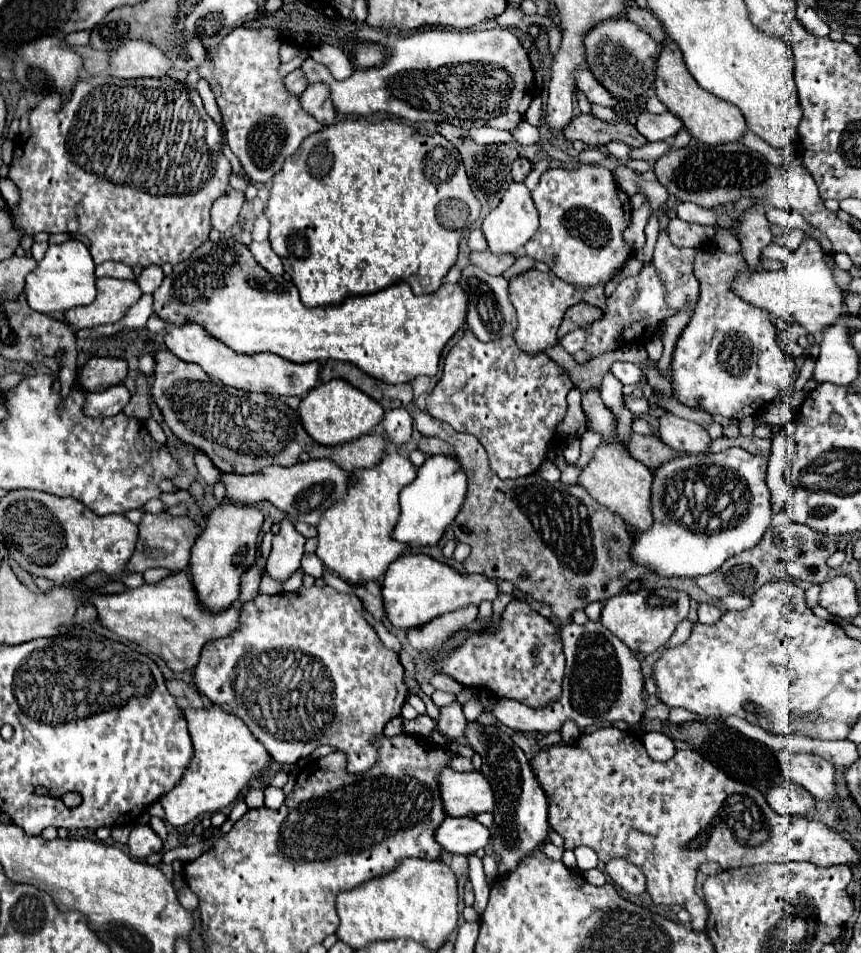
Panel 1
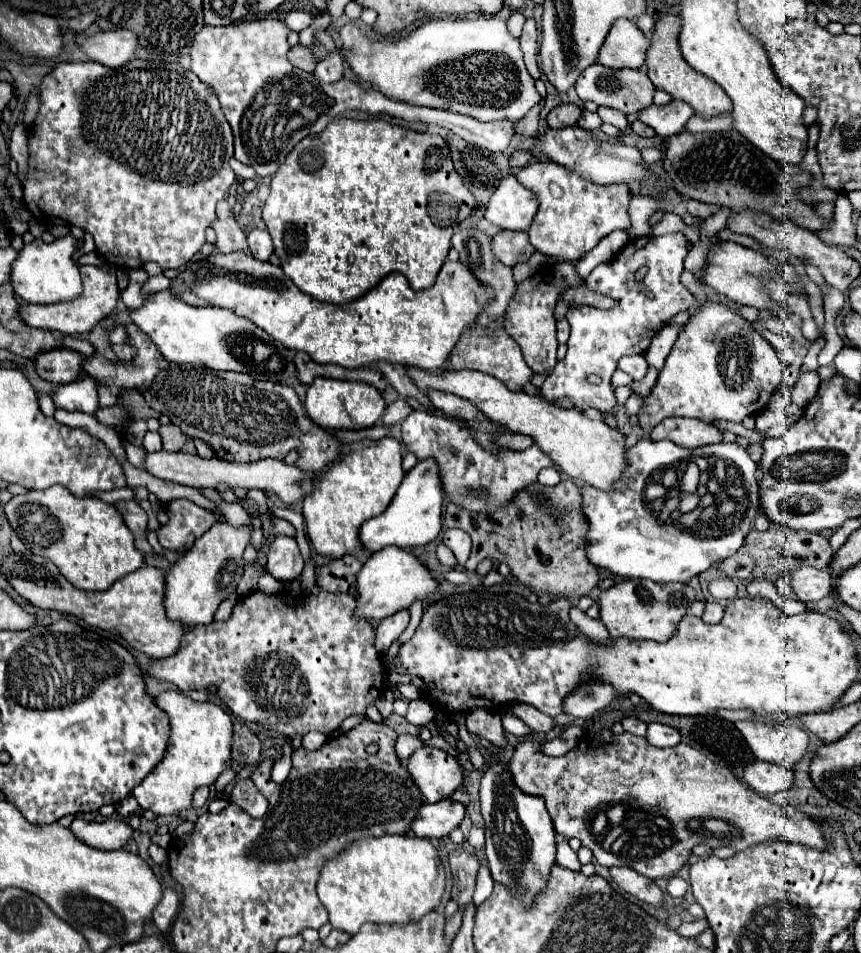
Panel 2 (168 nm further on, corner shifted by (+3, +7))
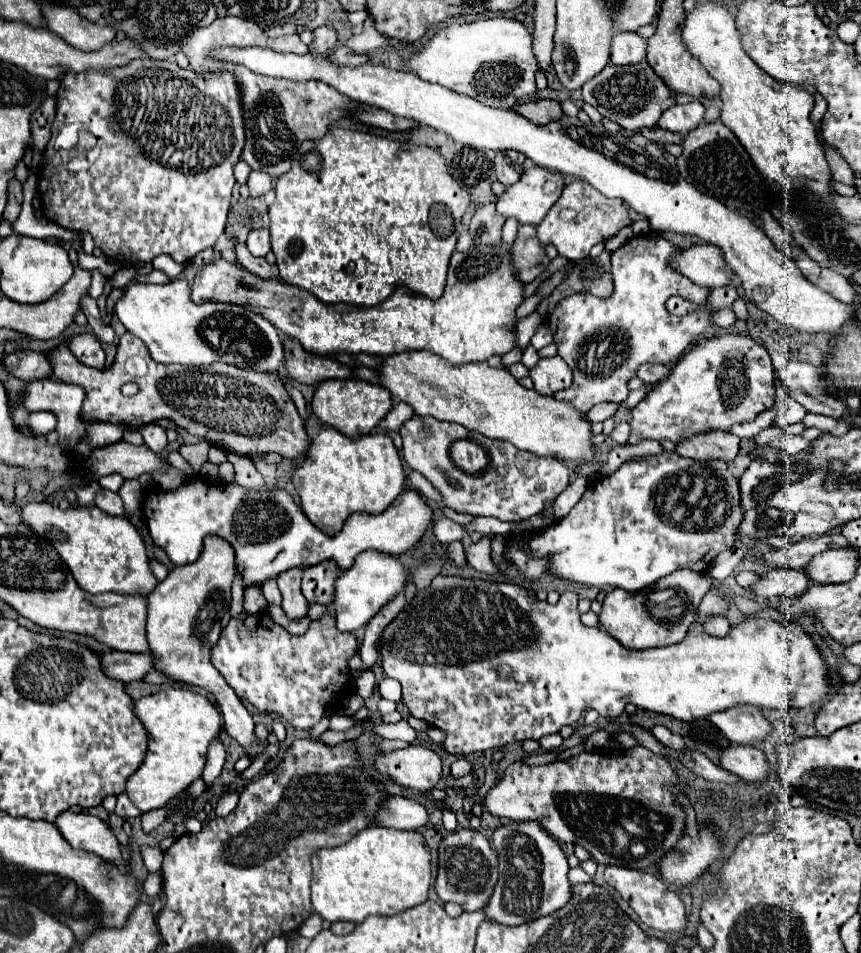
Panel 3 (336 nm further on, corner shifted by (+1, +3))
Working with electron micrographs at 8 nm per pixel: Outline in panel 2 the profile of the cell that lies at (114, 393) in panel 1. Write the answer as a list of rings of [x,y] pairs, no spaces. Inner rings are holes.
[[[84,376],[74,384],[60,386],[52,394],[52,400],[54,400],[56,408],[64,408],[70,412],[78,410],[78,412],[86,412],[86,414],[96,414],[96,410],[100,408],[98,382],[92,376]]]

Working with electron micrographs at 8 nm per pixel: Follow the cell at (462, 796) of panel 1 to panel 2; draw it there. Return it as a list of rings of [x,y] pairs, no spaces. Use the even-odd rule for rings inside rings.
[[[438,748],[416,750],[408,760],[408,772],[430,804],[450,798],[466,784],[466,770],[458,758]]]

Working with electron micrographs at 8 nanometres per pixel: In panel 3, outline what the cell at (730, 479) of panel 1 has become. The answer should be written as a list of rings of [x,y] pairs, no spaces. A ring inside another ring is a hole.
[[[662,452],[660,456],[648,456],[646,460],[628,460],[624,462],[614,474],[610,476],[604,476],[600,478],[598,482],[592,482],[586,492],[582,494],[580,502],[570,510],[570,514],[554,524],[550,524],[548,528],[542,528],[540,532],[536,532],[532,538],[524,540],[522,542],[522,548],[526,554],[534,556],[534,558],[546,558],[548,560],[548,566],[550,566],[550,574],[556,576],[556,578],[562,578],[562,580],[568,580],[568,582],[578,582],[578,584],[586,584],[586,586],[596,586],[596,588],[604,588],[604,586],[612,586],[612,588],[622,588],[622,590],[628,590],[628,592],[638,592],[654,582],[658,582],[660,578],[672,574],[674,570],[682,570],[682,568],[688,568],[688,570],[694,570],[694,572],[706,572],[708,566],[712,564],[712,560],[728,550],[728,548],[734,548],[734,542],[736,542],[736,526],[742,522],[742,506],[740,506],[740,492],[738,492],[738,478],[734,478],[728,470],[728,464],[722,462],[722,460],[714,460],[714,462],[694,462],[694,460],[688,460],[688,458],[682,458],[678,456],[676,452]],[[724,502],[724,516],[714,524],[714,508],[716,504]]]

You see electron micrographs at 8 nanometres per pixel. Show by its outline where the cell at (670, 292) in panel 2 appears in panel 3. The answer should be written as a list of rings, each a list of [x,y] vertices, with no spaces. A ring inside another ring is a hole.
[[[658,232],[634,236],[616,252],[612,252],[614,294],[610,298],[596,298],[590,294],[566,296],[548,314],[548,328],[554,334],[558,356],[572,368],[570,388],[558,390],[554,398],[566,400],[578,412],[586,414],[600,402],[622,404],[628,396],[628,380],[644,362],[676,364],[682,354],[706,338],[712,326],[712,310],[696,308],[682,316],[672,316],[666,310],[670,296],[680,296],[696,306],[704,306],[710,288],[702,288],[668,266],[668,258],[676,246]]]

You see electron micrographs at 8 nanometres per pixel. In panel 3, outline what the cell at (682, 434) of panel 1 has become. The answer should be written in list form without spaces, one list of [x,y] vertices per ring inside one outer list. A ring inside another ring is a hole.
[[[714,430],[708,434],[696,434],[684,440],[682,444],[676,446],[676,452],[684,458],[698,460],[698,462],[710,462],[710,460],[732,462],[738,454],[738,444],[740,444],[738,436],[730,432]]]

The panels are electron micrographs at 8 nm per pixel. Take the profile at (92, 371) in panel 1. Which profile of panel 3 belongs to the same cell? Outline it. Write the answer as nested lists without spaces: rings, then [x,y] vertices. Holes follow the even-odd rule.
[[[32,350],[10,352],[2,358],[2,364],[8,374],[12,374],[20,380],[26,380],[26,382],[48,378],[48,374],[52,372],[52,366],[50,366],[46,354],[32,352]]]

